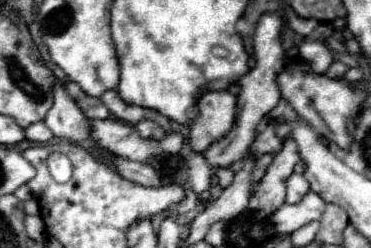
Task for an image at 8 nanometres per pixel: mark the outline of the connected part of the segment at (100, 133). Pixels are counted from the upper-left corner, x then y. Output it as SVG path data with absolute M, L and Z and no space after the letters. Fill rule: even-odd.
M89 119L89 133L91 139L103 149L119 157L127 157L131 161L141 161L141 163L147 163L151 157L161 153L177 155L183 145L183 135L179 133L165 135L165 139L161 141L141 139L133 125L127 125L117 119L105 119L105 121Z

